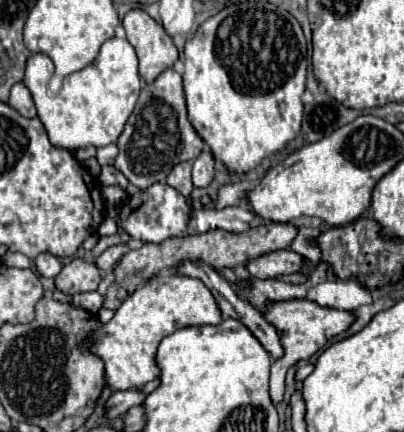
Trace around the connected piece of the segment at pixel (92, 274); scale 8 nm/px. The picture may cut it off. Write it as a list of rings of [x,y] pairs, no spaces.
[[[75,258],[67,266],[63,266],[61,274],[55,276],[55,288],[67,296],[97,290],[99,282],[101,282],[101,276],[99,276],[97,266],[81,258]]]

